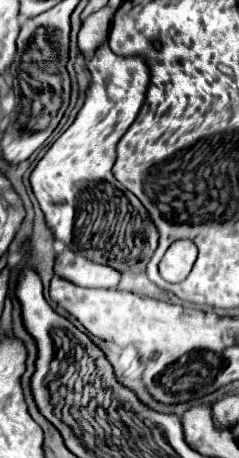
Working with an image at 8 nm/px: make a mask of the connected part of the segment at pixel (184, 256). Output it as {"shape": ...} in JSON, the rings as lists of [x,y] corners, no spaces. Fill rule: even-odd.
{"shape":[[[190,239],[174,241],[160,261],[160,275],[170,283],[184,281],[196,261],[196,255],[196,245]]]}

